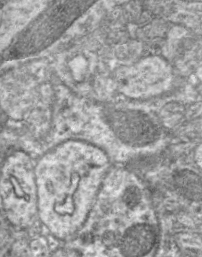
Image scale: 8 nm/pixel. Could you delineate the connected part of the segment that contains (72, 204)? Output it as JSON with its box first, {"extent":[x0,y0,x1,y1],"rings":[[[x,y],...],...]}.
{"extent":[35,140,114,241],"rings":[[[67,140],[35,163],[38,217],[61,241],[72,237],[90,213],[103,178],[114,163],[101,148],[81,140]]]}

